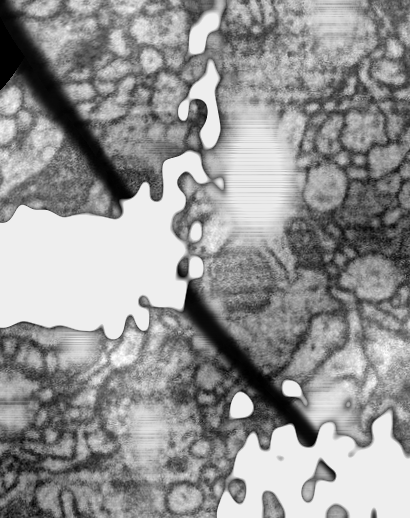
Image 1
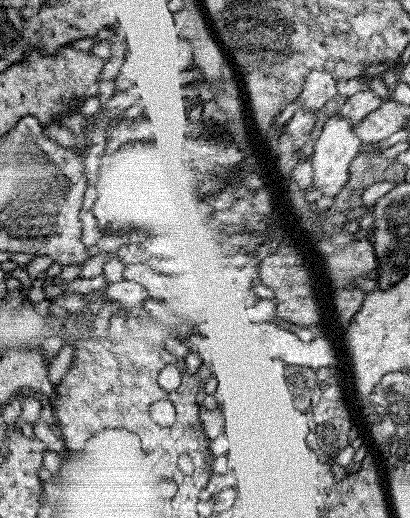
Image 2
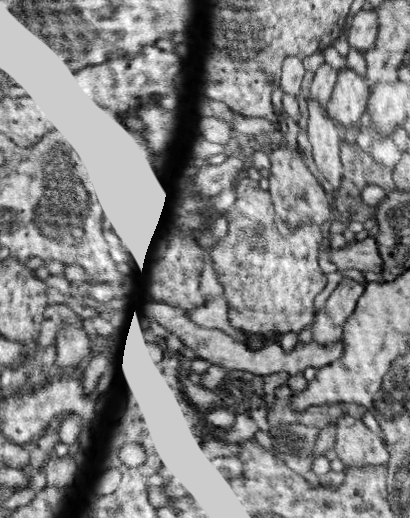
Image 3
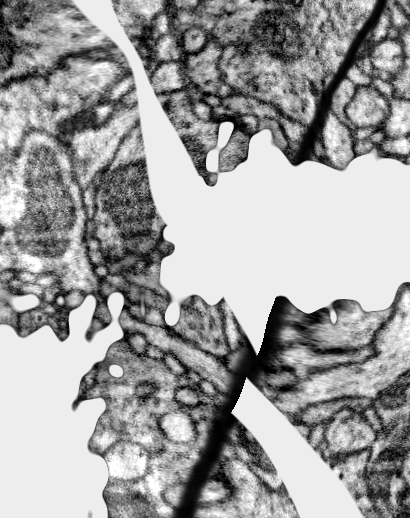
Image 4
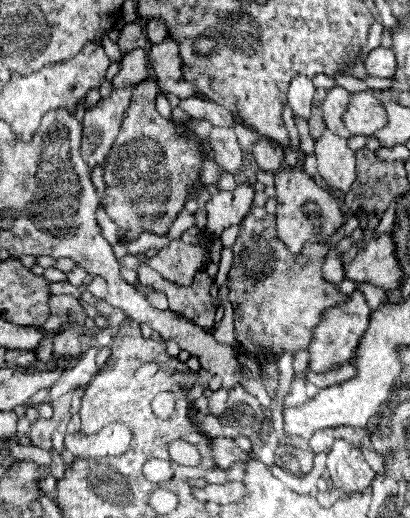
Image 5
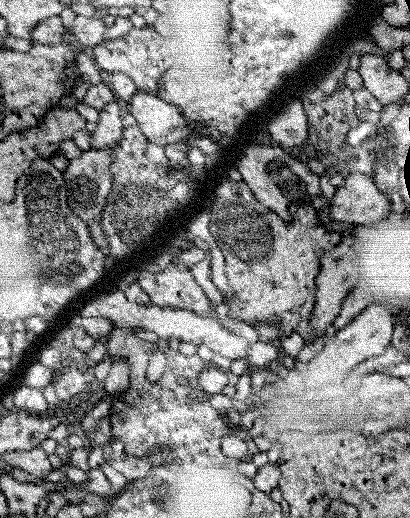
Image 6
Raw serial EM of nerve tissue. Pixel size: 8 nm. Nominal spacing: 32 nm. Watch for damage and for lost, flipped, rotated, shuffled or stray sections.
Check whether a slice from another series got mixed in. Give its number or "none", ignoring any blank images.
none

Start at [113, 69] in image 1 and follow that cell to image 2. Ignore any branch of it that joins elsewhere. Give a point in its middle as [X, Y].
[184, 26]

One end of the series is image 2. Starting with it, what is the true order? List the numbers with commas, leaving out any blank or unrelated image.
2, 3, 4, 5, 6, 1

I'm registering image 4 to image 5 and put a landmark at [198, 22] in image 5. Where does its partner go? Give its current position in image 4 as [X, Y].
[239, 27]

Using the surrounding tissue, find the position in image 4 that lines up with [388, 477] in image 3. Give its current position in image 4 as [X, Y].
[370, 457]

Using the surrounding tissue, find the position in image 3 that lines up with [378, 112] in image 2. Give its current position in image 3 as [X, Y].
[339, 84]

